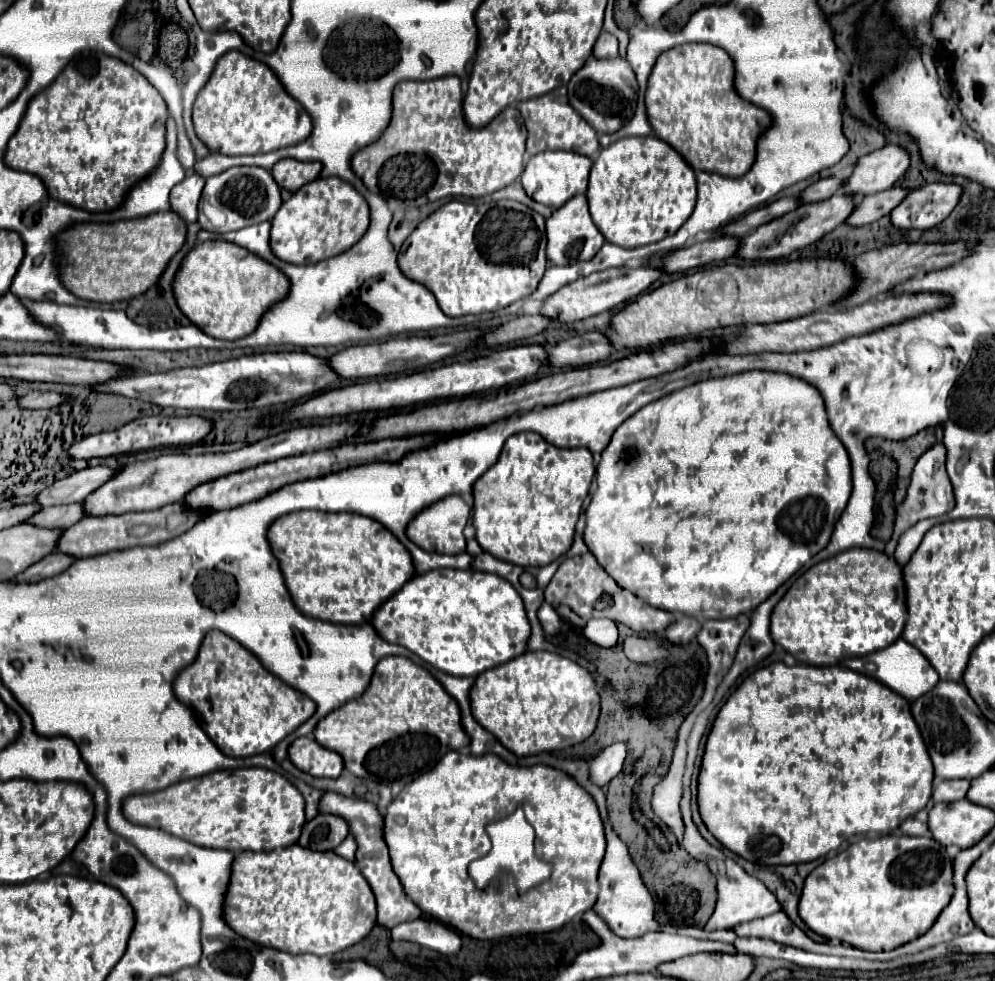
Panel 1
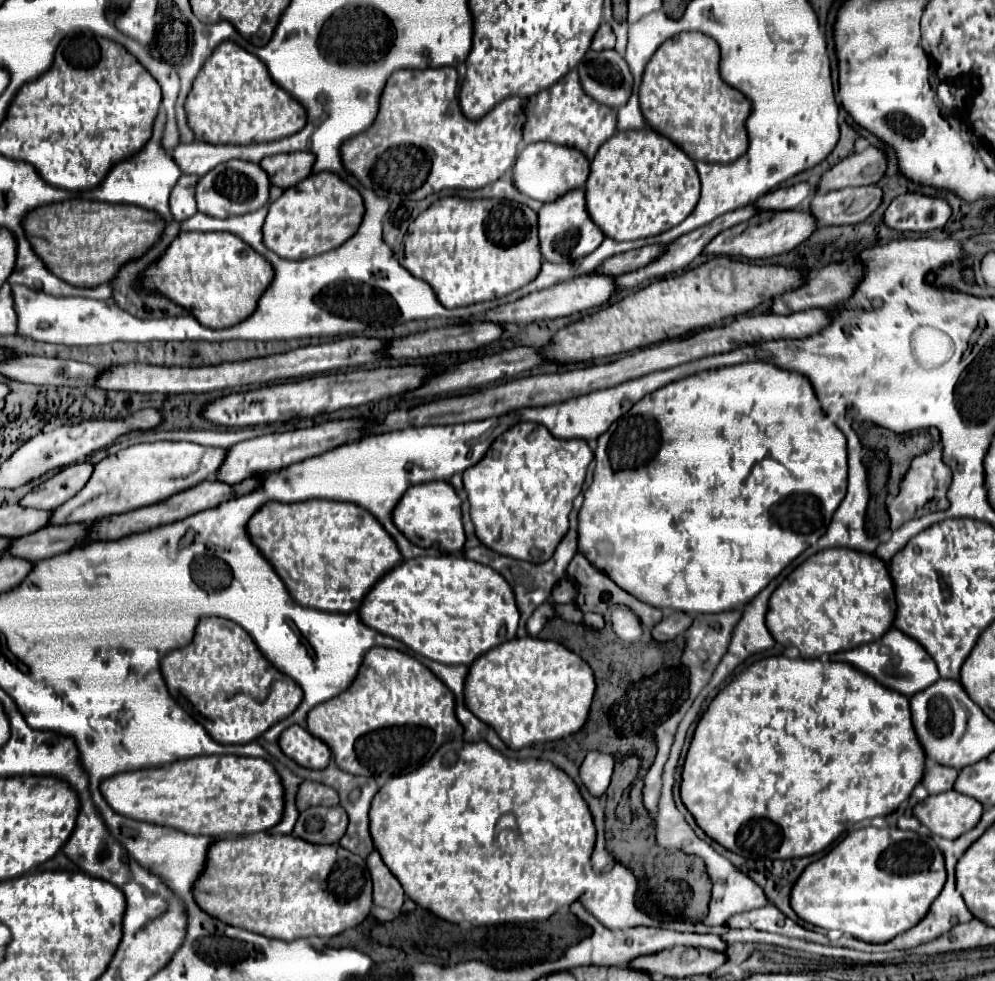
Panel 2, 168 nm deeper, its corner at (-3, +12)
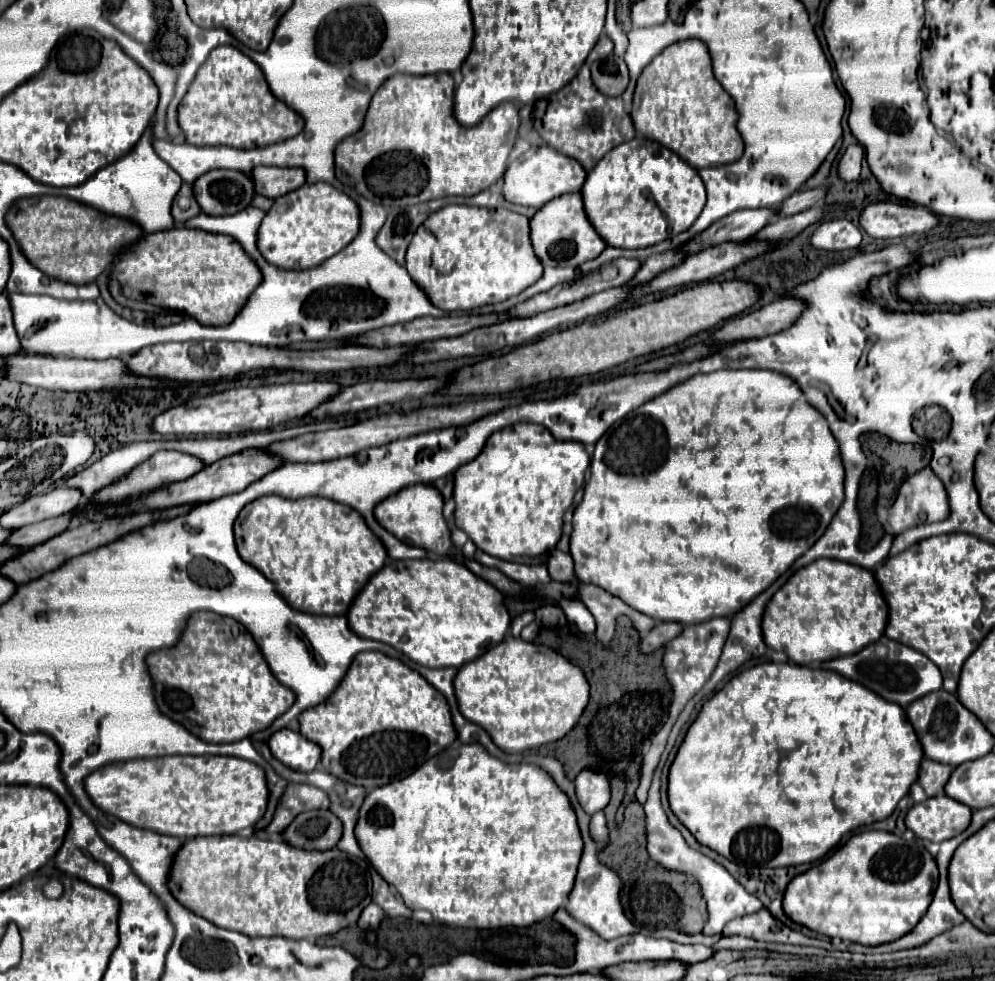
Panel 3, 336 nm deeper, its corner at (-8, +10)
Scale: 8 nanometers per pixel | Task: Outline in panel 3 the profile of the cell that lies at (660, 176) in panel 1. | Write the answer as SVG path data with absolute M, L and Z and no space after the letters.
M646 137L614 147L586 175L580 189L586 215L610 247L642 249L688 231L704 209L706 191L694 167Z

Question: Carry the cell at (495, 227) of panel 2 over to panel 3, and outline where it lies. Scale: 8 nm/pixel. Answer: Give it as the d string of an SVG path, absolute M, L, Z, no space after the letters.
M448 205L432 213L412 237L412 243L406 251L406 269L414 283L426 293L434 307L442 311L456 309L476 309L490 303L502 303L526 287L536 283L542 277L542 263L532 251L530 245L530 221L524 215L506 211L506 209L484 209L484 207L464 207Z

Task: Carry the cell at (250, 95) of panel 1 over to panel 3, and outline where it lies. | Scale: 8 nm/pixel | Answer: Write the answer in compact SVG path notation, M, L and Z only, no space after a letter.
M216 47L198 69L182 103L178 105L178 125L192 145L228 145L238 149L264 147L302 131L304 119L278 101L264 81L260 67L236 47Z

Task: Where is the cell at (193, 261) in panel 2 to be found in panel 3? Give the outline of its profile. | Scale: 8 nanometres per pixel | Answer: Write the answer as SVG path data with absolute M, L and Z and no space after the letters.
M172 227L166 231L142 235L140 241L124 249L120 259L108 273L110 295L122 307L146 313L152 313L156 309L168 309L180 315L190 315L202 325L228 325L244 307L246 299L260 285L260 281L262 281L260 269L244 253L244 249L234 237L186 227Z

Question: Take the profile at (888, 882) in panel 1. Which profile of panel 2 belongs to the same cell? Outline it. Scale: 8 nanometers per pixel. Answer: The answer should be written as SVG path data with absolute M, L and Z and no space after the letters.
M855 829L825 857L813 861L791 893L793 911L807 923L839 929L867 943L883 943L917 925L947 881L943 853L915 831Z

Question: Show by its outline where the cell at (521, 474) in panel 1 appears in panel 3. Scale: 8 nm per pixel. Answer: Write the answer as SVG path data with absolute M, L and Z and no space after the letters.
M518 423L492 433L482 453L454 471L454 521L484 553L518 563L544 563L562 533L562 515L582 489L590 457L582 443L556 441L546 427Z

